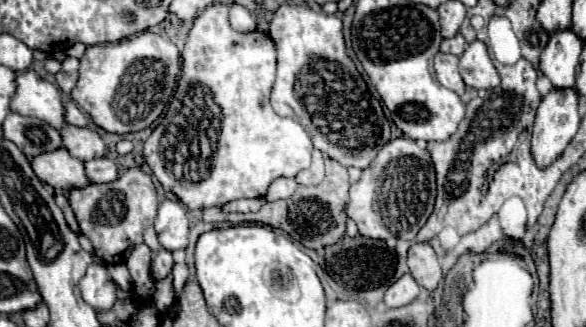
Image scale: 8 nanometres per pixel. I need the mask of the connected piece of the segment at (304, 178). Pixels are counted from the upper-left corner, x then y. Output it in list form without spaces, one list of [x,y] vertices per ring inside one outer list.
[[[315,151],[311,169],[301,171],[297,175],[297,183],[299,185],[319,185],[319,181],[323,181],[323,157],[321,157],[319,151]]]

